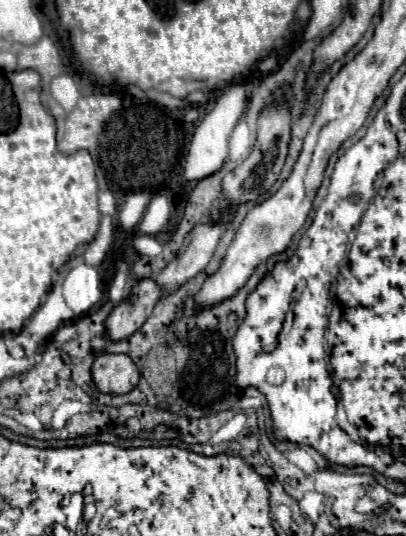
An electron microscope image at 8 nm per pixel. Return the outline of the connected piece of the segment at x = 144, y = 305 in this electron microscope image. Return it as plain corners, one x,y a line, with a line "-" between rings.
142,279
132,287
132,293
114,307
106,321
106,331
112,341
130,337
150,317
154,305
162,297
162,287
154,279

